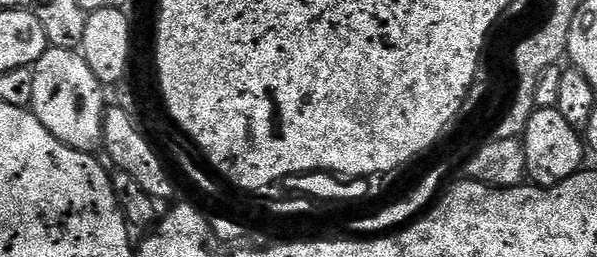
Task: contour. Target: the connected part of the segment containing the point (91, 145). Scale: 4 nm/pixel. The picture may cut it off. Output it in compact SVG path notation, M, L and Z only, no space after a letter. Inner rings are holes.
M49 47L34 64L32 72L32 114L58 141L79 151L95 152L104 141L105 88L94 77L90 65L86 65L83 54Z

